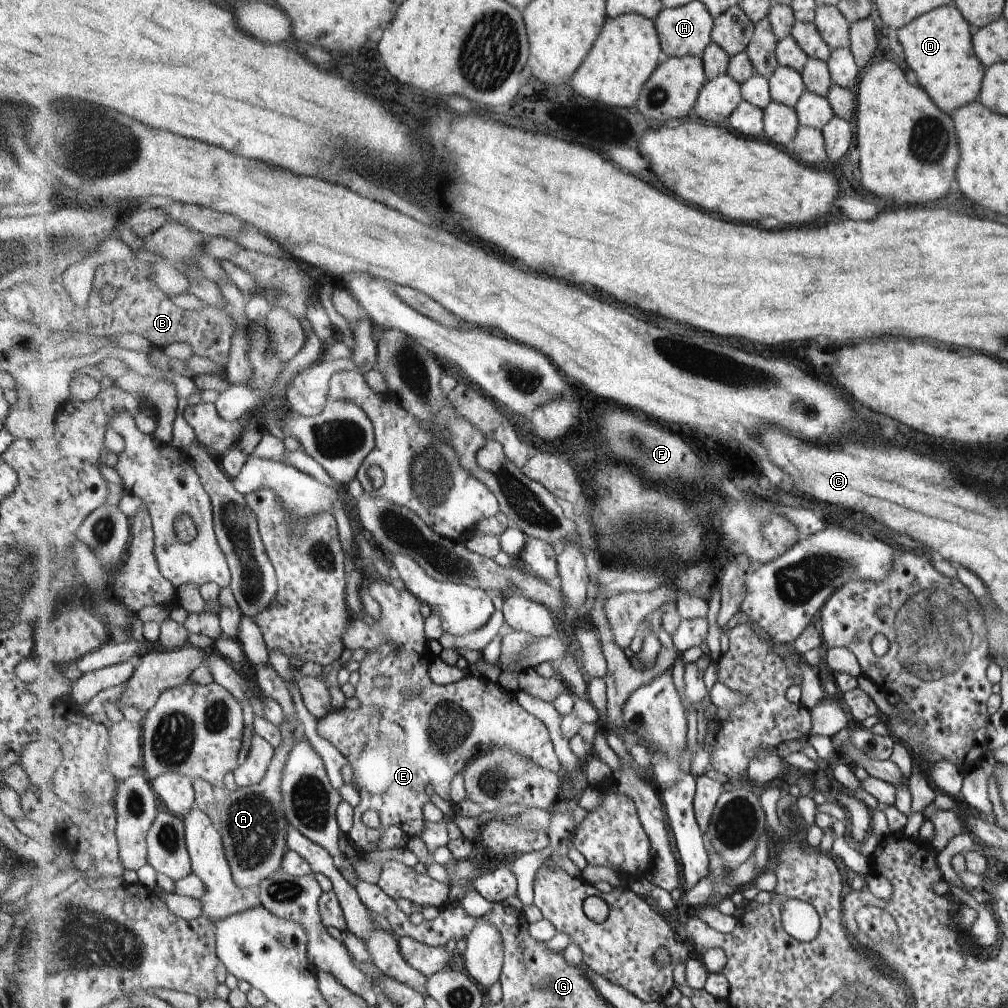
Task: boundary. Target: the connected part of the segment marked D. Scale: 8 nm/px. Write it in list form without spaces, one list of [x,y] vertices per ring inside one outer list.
[[[939,6],[892,33],[901,46],[909,70],[916,76],[916,84],[930,94],[940,111],[949,114],[977,100],[981,76],[985,75],[983,66],[974,55],[974,48],[971,48],[969,26],[957,8]]]

